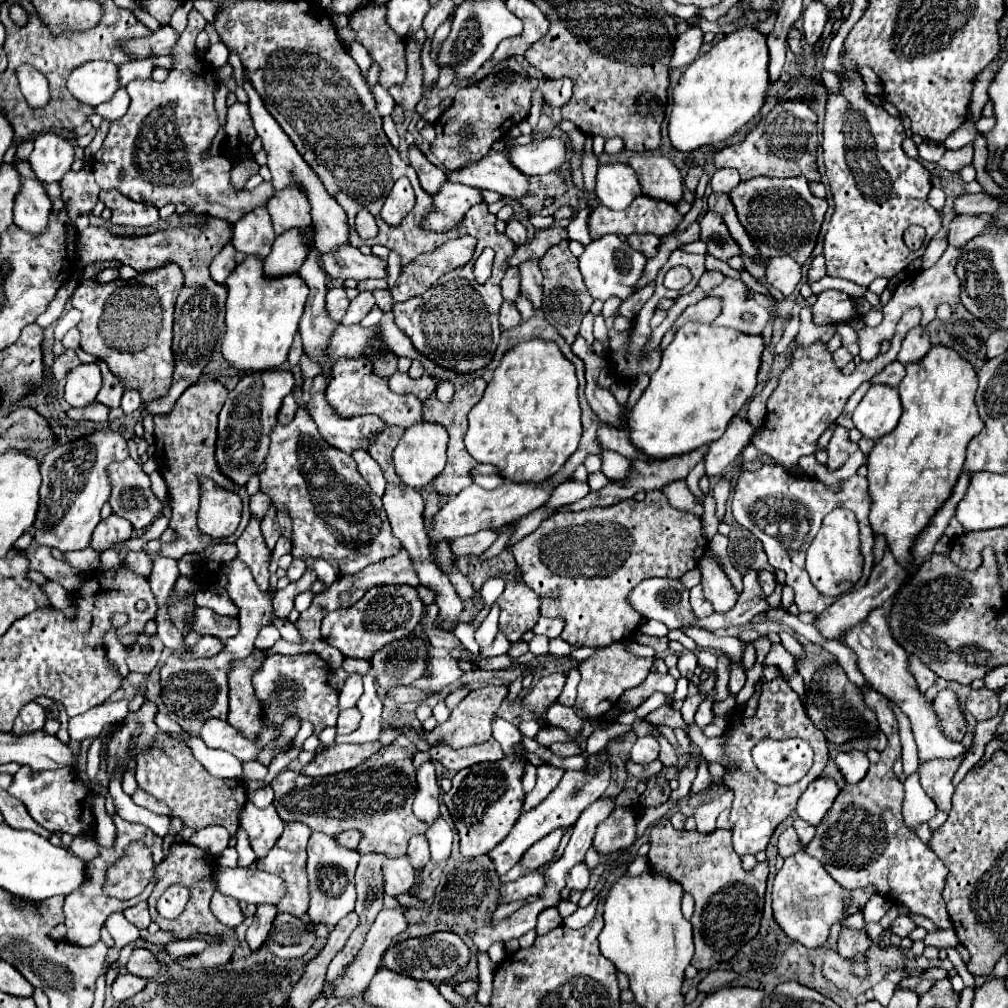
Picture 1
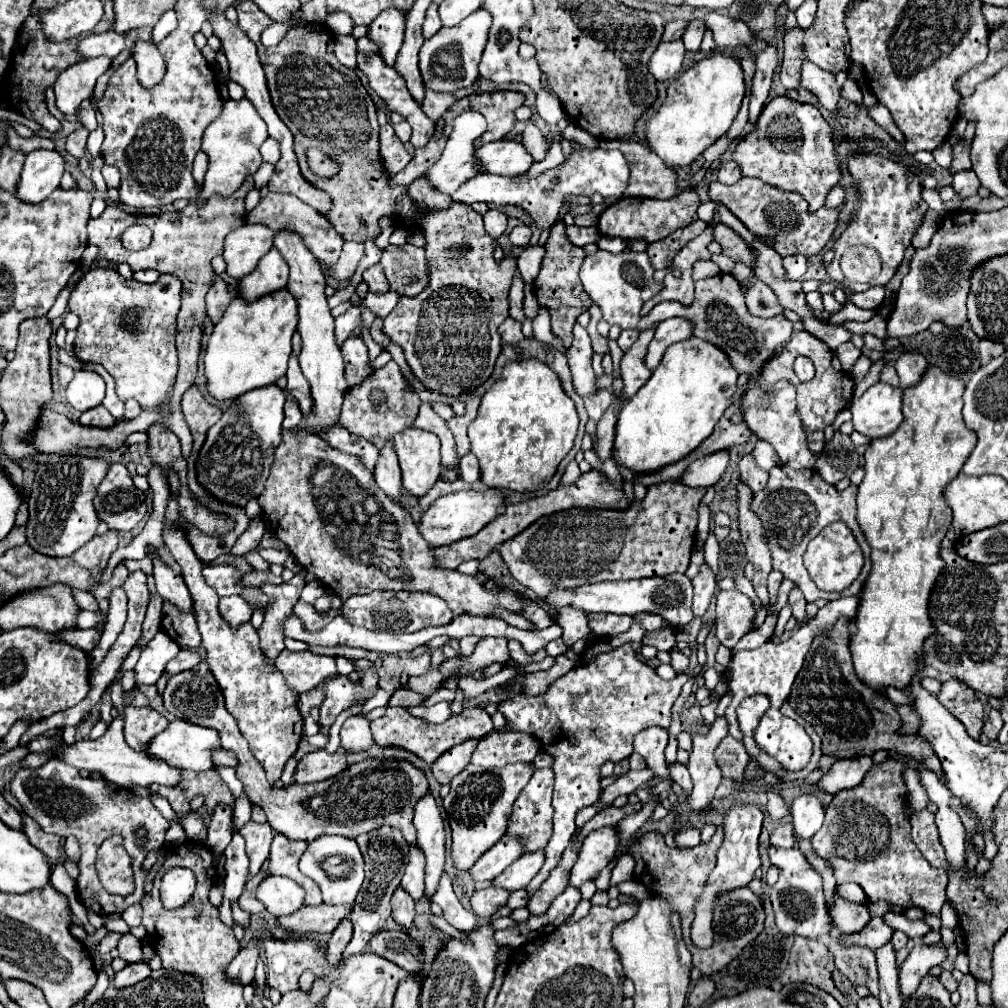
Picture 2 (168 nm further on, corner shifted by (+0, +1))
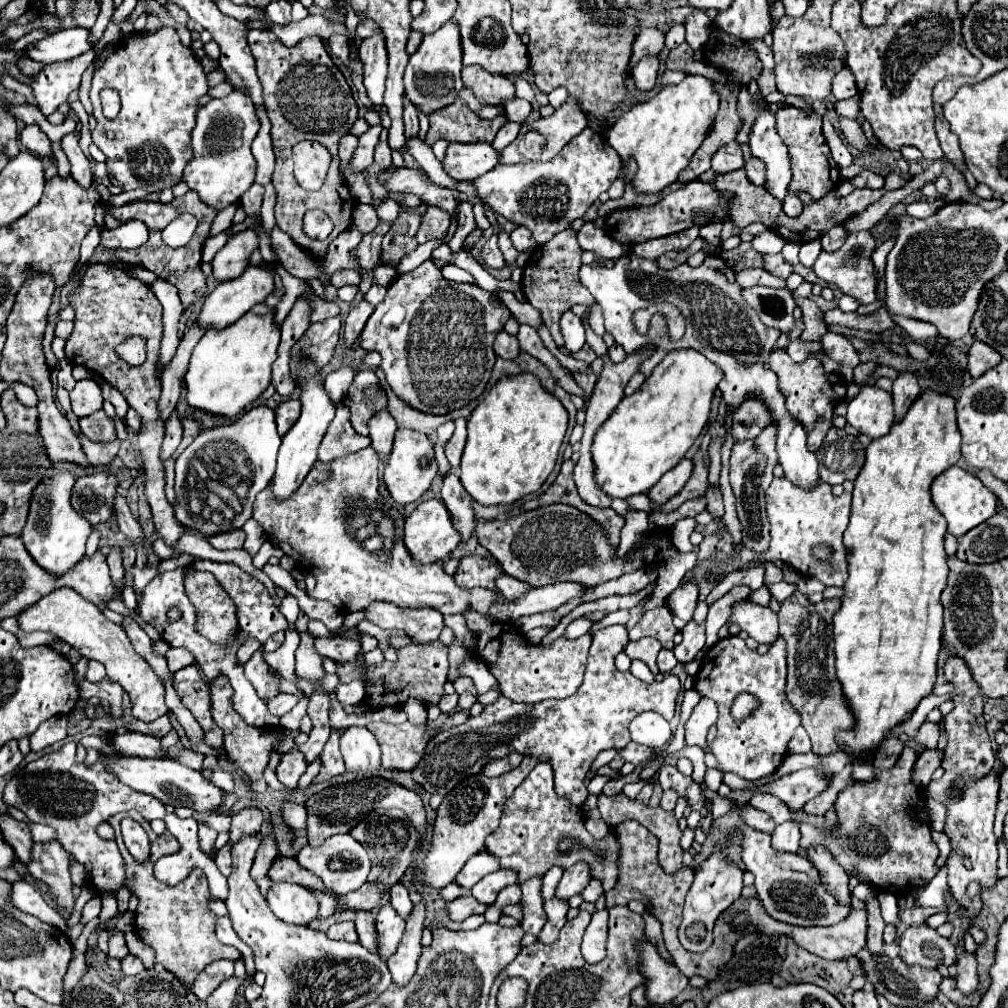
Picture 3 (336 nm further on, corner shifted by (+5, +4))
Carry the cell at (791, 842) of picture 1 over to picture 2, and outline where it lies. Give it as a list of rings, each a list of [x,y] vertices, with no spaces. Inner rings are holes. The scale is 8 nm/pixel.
[[[786,822],[786,824],[778,824],[774,828],[774,832],[770,834],[770,844],[778,846],[778,848],[792,848],[796,844],[794,836],[792,836],[792,826]]]

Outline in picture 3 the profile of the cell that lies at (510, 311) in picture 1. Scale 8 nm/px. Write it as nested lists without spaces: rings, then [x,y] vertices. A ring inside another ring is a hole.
[[[501,331],[495,339],[495,345],[493,345],[495,353],[503,359],[511,359],[511,357],[517,357],[519,355],[519,341],[517,337],[509,335],[507,331]]]

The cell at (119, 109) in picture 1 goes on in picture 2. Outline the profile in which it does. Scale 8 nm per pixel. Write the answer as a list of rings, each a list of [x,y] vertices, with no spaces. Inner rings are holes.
[[[85,100],[81,103],[79,121],[90,131],[93,131],[98,127],[97,120],[95,120],[95,111],[89,100]]]

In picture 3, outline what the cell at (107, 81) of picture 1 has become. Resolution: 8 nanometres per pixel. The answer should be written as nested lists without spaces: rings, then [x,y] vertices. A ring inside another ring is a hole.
[[[83,53],[71,61],[51,63],[43,69],[43,73],[35,77],[31,89],[43,115],[51,115],[53,111],[57,111],[57,107],[67,101],[69,93],[79,89],[81,75],[93,63],[93,59],[95,53]]]

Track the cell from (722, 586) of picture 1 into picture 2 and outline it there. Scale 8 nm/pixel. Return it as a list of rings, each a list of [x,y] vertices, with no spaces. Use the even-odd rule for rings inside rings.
[[[722,590],[716,602],[716,638],[726,648],[734,648],[738,640],[754,630],[756,610],[748,596],[738,590]]]

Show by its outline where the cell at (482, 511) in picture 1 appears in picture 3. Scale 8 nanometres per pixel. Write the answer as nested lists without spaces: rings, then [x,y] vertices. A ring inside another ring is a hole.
[[[429,499],[419,503],[415,511],[405,519],[405,545],[419,563],[441,561],[443,557],[451,555],[459,543],[461,543],[461,533],[455,529],[451,513],[441,499]]]

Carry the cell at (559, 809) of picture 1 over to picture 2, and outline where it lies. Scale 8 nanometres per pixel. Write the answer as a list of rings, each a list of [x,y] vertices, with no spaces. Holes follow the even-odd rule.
[[[504,836],[492,850],[488,850],[472,868],[470,874],[474,880],[494,880],[504,872],[518,856],[522,856],[522,844],[516,838]]]

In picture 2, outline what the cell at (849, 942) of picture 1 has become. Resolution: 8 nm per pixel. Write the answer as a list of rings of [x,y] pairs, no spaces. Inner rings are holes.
[[[834,890],[834,902],[830,906],[830,916],[834,924],[840,928],[844,934],[854,934],[860,932],[868,922],[870,922],[870,912],[866,904],[856,904],[850,900],[844,900],[838,896]]]

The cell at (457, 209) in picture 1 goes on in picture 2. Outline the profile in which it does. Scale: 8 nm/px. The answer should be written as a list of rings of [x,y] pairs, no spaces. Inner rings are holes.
[[[580,148],[572,150],[564,162],[552,170],[542,172],[536,178],[520,176],[494,176],[494,174],[480,174],[472,180],[464,182],[454,194],[454,202],[474,204],[486,202],[496,206],[518,206],[522,208],[540,230],[548,230],[560,216],[562,208],[566,206],[566,196],[592,196],[592,194],[608,194],[608,196],[622,196],[628,184],[628,162],[618,150],[602,150],[602,148]]]

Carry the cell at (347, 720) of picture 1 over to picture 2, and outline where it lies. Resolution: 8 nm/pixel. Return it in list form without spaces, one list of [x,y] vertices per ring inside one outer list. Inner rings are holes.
[[[350,716],[342,724],[340,738],[346,752],[366,752],[374,744],[374,738],[370,734],[370,722],[364,716]]]

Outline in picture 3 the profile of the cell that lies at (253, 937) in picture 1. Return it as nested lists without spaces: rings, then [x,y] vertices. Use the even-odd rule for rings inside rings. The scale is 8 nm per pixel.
[[[219,959],[211,965],[207,965],[199,977],[195,979],[195,985],[193,985],[193,993],[199,997],[199,999],[207,999],[223,981],[227,981],[229,977],[233,977],[233,965],[235,961],[231,959]]]

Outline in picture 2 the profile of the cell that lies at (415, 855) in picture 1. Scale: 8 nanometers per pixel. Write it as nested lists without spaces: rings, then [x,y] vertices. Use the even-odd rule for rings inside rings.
[[[410,846],[410,862],[402,876],[400,886],[414,898],[420,900],[424,896],[424,852],[418,846]]]

